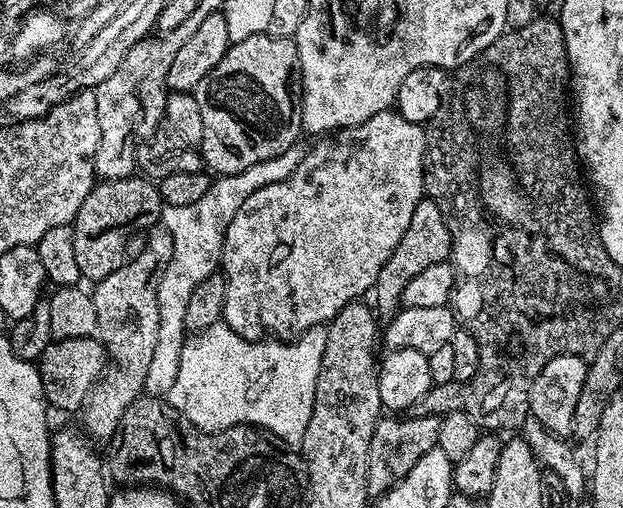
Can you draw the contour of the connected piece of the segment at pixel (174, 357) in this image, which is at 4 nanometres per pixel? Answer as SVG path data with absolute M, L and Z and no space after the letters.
M296 142L285 150L285 154L277 154L277 158L269 158L269 162L257 162L257 166L249 166L249 170L241 170L241 174L229 174L212 179L209 190L197 202L189 206L164 207L161 217L161 226L173 234L173 258L169 258L169 266L159 283L157 298L159 299L159 333L157 334L157 347L153 350L153 362L149 362L149 374L145 374L144 393L148 396L166 397L169 390L173 390L173 382L177 379L177 370L181 370L181 350L189 339L189 331L185 324L185 310L189 298L195 287L203 282L209 275L213 275L220 267L223 258L223 231L233 222L233 214L246 202L261 186L269 186L273 182L281 182L297 170L301 158L305 158L307 148Z

